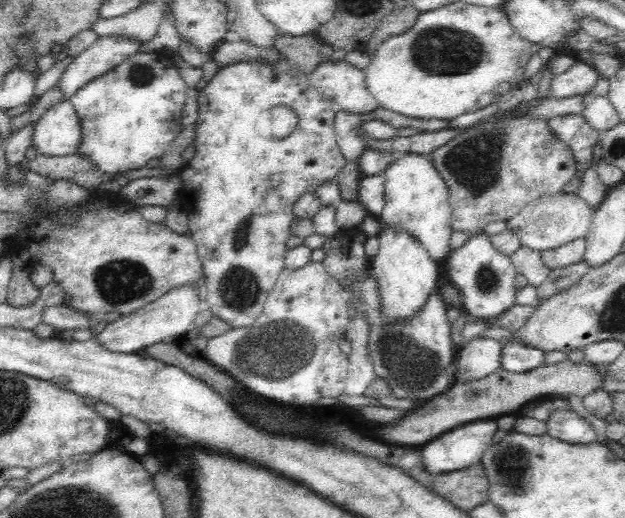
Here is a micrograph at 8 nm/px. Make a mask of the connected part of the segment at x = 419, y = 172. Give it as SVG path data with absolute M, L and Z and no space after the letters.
M405 151L394 155L395 158L382 172L385 202L378 219L381 223L407 230L437 262L453 249L449 244L453 232L447 185L439 171L435 169L430 154Z

